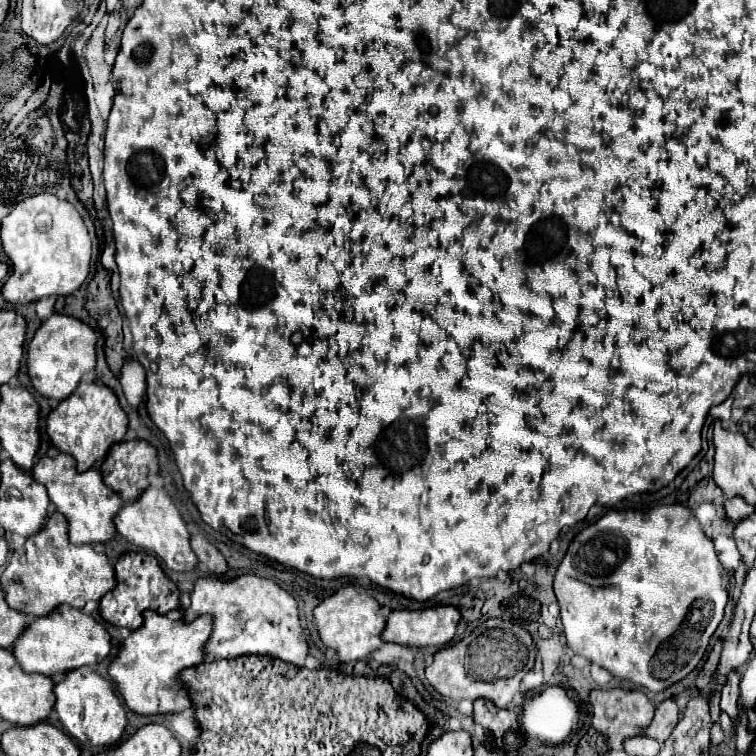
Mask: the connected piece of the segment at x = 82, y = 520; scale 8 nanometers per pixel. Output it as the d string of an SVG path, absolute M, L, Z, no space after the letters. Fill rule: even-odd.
M59 453L57 457L43 455L39 461L33 465L31 471L33 479L41 485L47 487L47 495L55 509L65 515L69 527L69 541L79 545L79 543L103 543L109 541L115 533L113 529L113 513L121 509L121 499L115 491L105 487L101 479L99 469L89 469L85 473L77 473L75 469L75 459L69 457L67 453Z

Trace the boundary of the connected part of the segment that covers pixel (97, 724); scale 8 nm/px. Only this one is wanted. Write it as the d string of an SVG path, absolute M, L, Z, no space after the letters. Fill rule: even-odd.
M79 667L65 673L65 677L55 683L53 693L55 693L53 709L57 711L63 729L81 745L107 747L121 739L123 729L127 725L127 717L119 697L113 691L113 685L107 679L99 677L95 671L89 671L89 667Z

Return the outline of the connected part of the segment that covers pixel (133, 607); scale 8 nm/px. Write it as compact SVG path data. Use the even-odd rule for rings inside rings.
M123 553L115 563L115 581L117 585L99 601L99 615L117 627L137 629L141 625L141 613L151 609L165 615L171 609L179 609L179 589L163 573L159 561L149 553Z

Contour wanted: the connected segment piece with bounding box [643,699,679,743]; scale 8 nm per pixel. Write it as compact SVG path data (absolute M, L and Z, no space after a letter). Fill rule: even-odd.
M665 699L663 703L657 705L655 717L653 717L651 725L645 729L643 735L653 737L659 743L663 743L671 735L671 731L677 725L677 721L679 721L679 707L675 705L673 699Z

